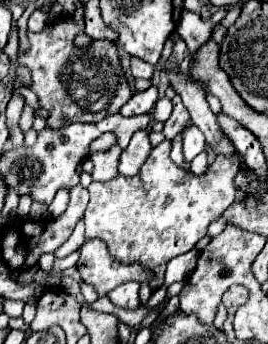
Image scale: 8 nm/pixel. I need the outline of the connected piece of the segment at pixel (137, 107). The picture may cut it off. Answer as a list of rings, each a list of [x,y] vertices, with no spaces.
[[[149,86],[143,92],[135,92],[129,102],[119,110],[123,116],[135,116],[135,114],[147,114],[153,110],[155,102],[157,102],[159,94],[157,94],[157,86]]]

